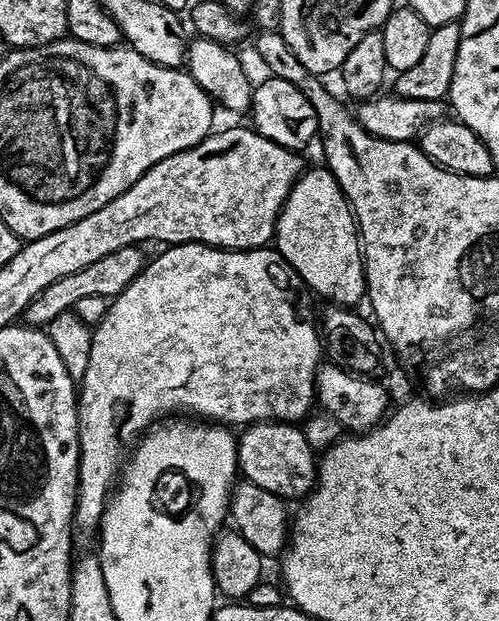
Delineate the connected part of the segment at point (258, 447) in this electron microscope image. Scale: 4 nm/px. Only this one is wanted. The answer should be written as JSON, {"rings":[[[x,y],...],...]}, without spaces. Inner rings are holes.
{"rings":[[[257,422],[238,435],[239,470],[246,481],[273,492],[278,498],[306,499],[317,481],[317,454],[311,449],[304,431],[295,424]]]}

